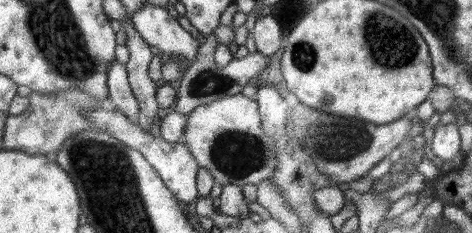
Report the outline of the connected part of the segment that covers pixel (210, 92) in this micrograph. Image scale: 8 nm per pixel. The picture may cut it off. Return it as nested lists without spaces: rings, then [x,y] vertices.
[[[215,32],[209,33],[205,36],[205,42],[200,43],[195,62],[191,63],[183,78],[181,78],[181,82],[177,82],[175,112],[187,114],[201,104],[209,104],[214,100],[241,93],[243,88],[249,84],[249,80],[255,78],[255,76],[260,76],[260,73],[269,64],[268,56],[256,52],[249,53],[240,59],[233,58],[227,66],[219,68],[214,61],[216,45]]]

